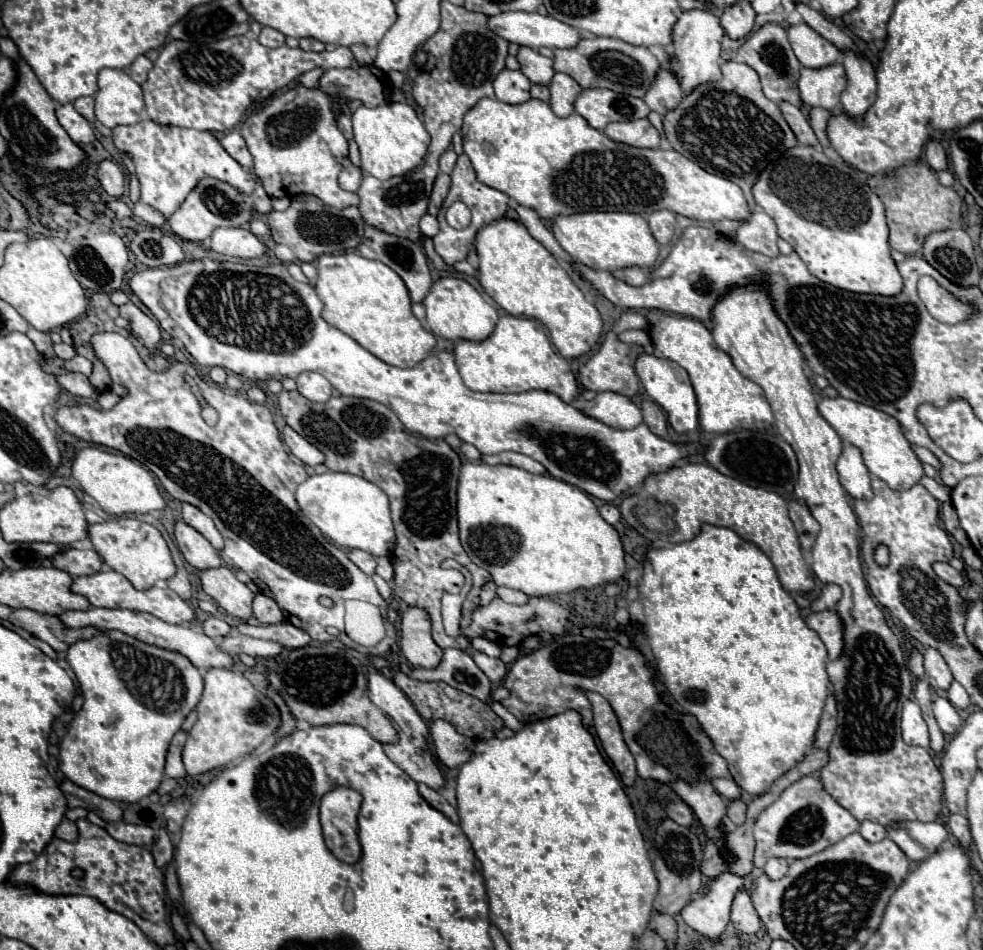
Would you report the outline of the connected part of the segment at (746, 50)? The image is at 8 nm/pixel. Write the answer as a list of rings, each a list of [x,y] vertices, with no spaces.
[[[764,23],[758,31],[754,31],[746,41],[744,45],[740,45],[738,49],[738,55],[744,59],[746,65],[750,65],[758,77],[760,77],[760,83],[762,83],[762,89],[764,89],[764,95],[768,99],[772,99],[774,103],[780,103],[780,101],[788,101],[792,105],[800,105],[802,107],[802,101],[798,97],[798,77],[800,77],[800,61],[796,59],[790,43],[788,43],[788,37],[786,37],[786,29],[778,23]]]

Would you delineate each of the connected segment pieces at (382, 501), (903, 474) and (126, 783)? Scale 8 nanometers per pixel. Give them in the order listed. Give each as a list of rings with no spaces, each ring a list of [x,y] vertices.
[[[328,471],[324,475],[312,475],[296,489],[296,501],[302,513],[338,547],[362,549],[374,557],[390,557],[396,547],[396,533],[390,517],[390,503],[386,493],[350,473]]]
[[[824,397],[818,403],[818,411],[836,429],[836,433],[842,437],[842,441],[852,443],[862,449],[862,457],[864,457],[868,471],[872,475],[880,477],[882,481],[886,481],[892,489],[896,489],[896,491],[910,489],[924,477],[922,461],[912,451],[910,441],[906,439],[900,423],[892,415],[878,411],[874,407],[844,399],[844,397],[836,397],[836,399]]]
[[[104,631],[88,641],[72,643],[66,659],[82,687],[84,705],[59,743],[60,771],[72,783],[112,801],[136,803],[148,797],[164,779],[166,753],[174,733],[200,701],[204,679],[198,667],[176,651],[142,643],[120,631]]]

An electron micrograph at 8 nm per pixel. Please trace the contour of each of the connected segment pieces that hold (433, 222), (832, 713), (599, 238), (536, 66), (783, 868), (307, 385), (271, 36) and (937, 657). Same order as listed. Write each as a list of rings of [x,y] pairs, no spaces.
[[[426,213],[422,219],[420,219],[420,231],[426,235],[426,237],[434,237],[438,233],[438,219],[432,217],[430,213]]]
[[[830,693],[828,699],[826,699],[826,707],[824,707],[824,713],[822,713],[818,731],[816,731],[814,745],[826,749],[830,745],[834,733],[836,733],[836,725],[838,725],[836,723],[836,697],[834,697],[834,693]]]
[[[574,213],[556,215],[552,219],[552,233],[560,247],[574,259],[592,269],[614,271],[632,265],[652,267],[658,257],[658,243],[648,229],[648,221],[636,213]]]
[[[520,47],[518,55],[516,55],[518,63],[520,63],[520,71],[532,81],[532,83],[542,83],[548,85],[554,69],[552,69],[552,59],[540,55],[538,51],[530,49],[530,47]]]
[[[778,857],[768,859],[768,863],[766,863],[766,867],[764,867],[764,873],[766,873],[768,877],[772,877],[772,879],[784,877],[786,871],[788,871],[788,861],[786,861],[786,859],[778,859]]]
[[[308,371],[308,373],[300,373],[298,379],[298,391],[314,403],[324,403],[334,395],[334,387],[330,385],[330,381],[326,377],[322,377],[320,373]]]
[[[262,27],[262,33],[260,33],[258,41],[262,45],[266,45],[266,47],[282,47],[284,41],[286,41],[286,37],[280,31],[272,29],[272,27]]]
[[[928,647],[924,651],[924,669],[926,669],[926,679],[928,679],[930,687],[936,691],[946,691],[950,687],[950,683],[954,681],[946,661],[942,659],[942,655],[936,649]]]

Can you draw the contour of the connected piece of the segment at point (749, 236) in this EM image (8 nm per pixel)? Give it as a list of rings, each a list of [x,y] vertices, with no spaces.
[[[764,211],[752,213],[748,221],[744,221],[736,233],[736,243],[740,243],[748,251],[756,251],[768,257],[778,257],[778,233],[776,223]]]

